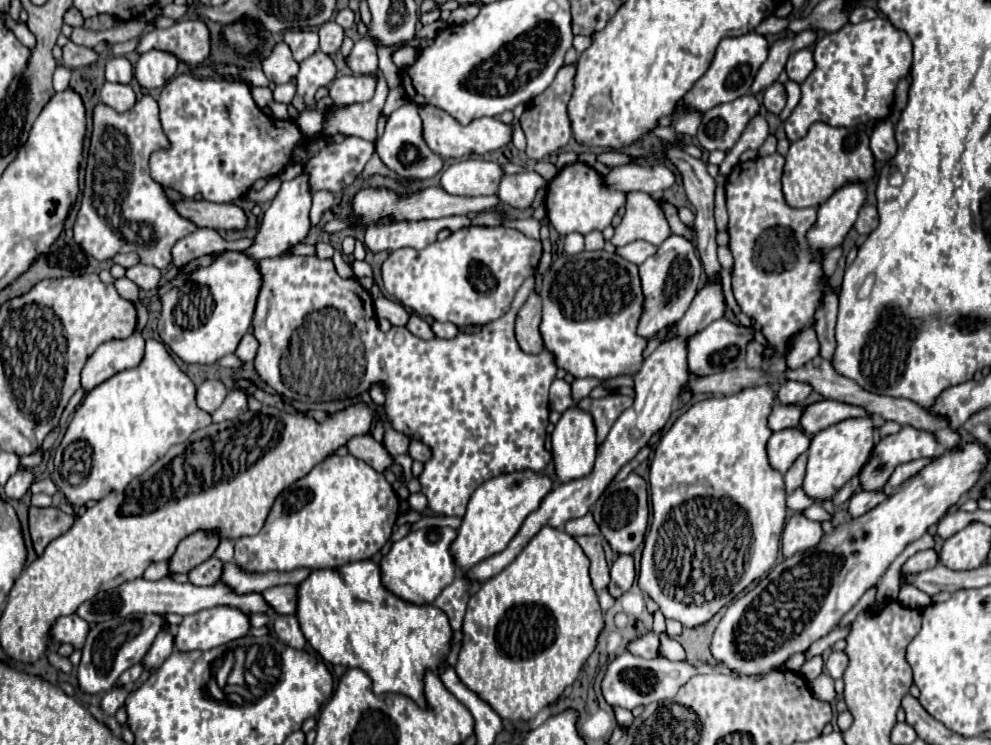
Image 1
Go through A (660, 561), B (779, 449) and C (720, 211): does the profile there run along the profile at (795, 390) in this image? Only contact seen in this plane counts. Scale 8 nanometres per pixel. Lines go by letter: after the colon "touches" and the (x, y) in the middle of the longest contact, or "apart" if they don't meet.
A: touches (775, 393)
B: apart
C: apart

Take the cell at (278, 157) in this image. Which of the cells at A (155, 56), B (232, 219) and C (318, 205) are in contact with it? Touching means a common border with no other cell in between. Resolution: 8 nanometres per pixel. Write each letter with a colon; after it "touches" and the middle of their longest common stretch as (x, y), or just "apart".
A: touches (167, 81)
B: touches (217, 202)
C: apart

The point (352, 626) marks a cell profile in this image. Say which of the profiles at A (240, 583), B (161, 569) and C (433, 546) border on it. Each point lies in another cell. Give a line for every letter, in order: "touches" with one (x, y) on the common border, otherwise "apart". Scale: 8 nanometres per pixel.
A: touches (304, 579)
B: apart
C: touches (395, 593)

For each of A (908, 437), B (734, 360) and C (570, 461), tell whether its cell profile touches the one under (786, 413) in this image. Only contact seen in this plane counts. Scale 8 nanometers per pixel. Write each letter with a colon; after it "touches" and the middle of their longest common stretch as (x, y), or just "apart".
A: apart
B: apart
C: apart

